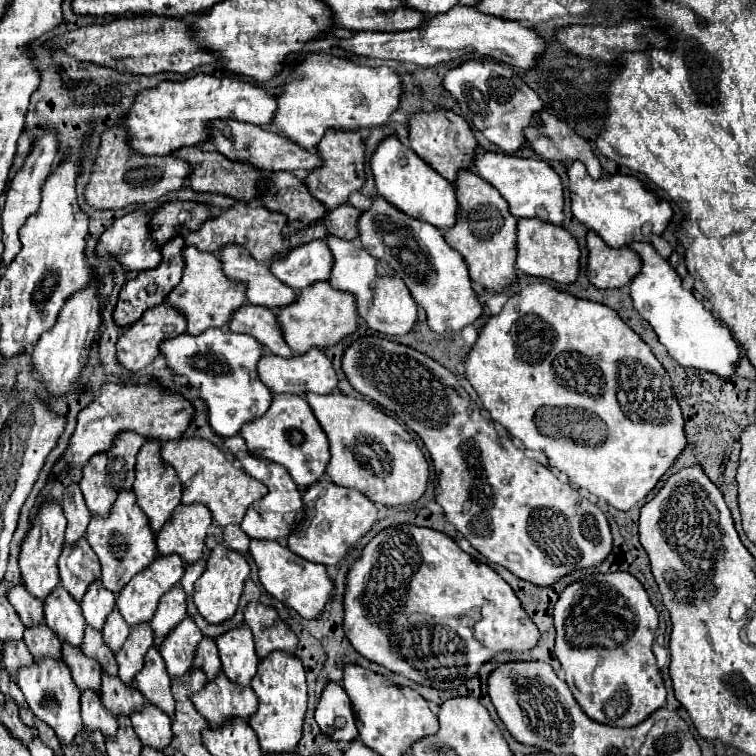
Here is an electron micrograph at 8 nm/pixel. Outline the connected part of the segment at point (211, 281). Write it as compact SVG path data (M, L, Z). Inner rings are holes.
M186 245L182 249L184 255L184 273L182 273L182 281L170 291L170 295L166 297L166 305L174 307L178 313L182 313L186 317L186 333L190 335L198 335L204 329L210 327L224 327L228 325L230 315L246 303L244 297L244 289L242 285L234 285L232 281L228 281L222 273L222 263L218 261L218 255L214 253L206 253L206 251L198 251L196 247Z

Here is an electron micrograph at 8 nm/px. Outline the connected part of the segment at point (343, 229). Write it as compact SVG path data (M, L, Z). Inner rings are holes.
M338 205L336 209L326 211L326 215L316 223L298 229L294 235L288 235L288 241L290 245L302 245L312 239L324 239L326 235L336 235L340 239L356 239L358 237L356 221L360 213L362 211L352 205Z

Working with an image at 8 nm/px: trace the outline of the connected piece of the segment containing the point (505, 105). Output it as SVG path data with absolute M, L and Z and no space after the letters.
M470 59L444 75L444 89L458 101L462 117L484 133L488 141L504 153L514 153L524 143L522 129L532 125L532 115L542 109L540 97L520 79L520 75L502 63Z

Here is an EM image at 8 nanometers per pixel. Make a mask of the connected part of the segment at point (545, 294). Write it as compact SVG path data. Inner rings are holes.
M532 283L532 285L528 285L524 291L512 295L498 315L492 315L484 323L482 331L478 333L476 343L466 353L464 377L474 387L474 391L478 393L480 403L484 405L486 411L490 411L492 419L496 423L500 423L514 439L522 441L522 445L526 445L526 449L542 451L548 457L550 467L566 473L570 483L574 483L576 487L588 489L592 495L608 501L612 507L616 507L620 511L628 511L632 505L642 501L652 491L652 487L658 483L658 479L666 473L666 469L674 463L674 459L682 453L682 449L684 449L682 413L680 413L678 401L674 399L670 377L664 371L664 367L658 363L658 359L654 357L650 347L610 307L604 307L604 305L588 301L588 299L578 299L578 297L574 297L574 295L570 295L566 291L560 291L560 289L556 289L556 287L548 285L548 283Z

